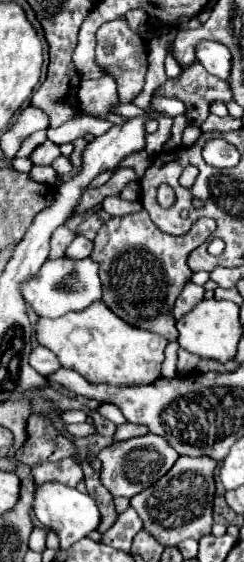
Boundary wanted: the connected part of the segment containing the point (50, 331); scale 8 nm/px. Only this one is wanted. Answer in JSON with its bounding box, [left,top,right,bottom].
[36,300,166,386]

